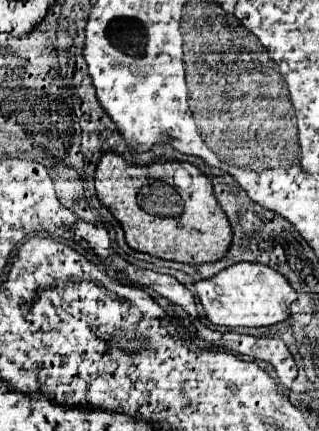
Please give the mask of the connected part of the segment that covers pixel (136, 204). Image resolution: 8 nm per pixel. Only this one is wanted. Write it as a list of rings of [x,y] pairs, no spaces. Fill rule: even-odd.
[[[108,152],[108,154],[102,154],[100,158],[94,184],[96,184],[98,200],[120,222],[128,246],[136,252],[144,252],[162,260],[176,260],[182,264],[198,266],[204,262],[220,260],[228,252],[228,246],[232,244],[230,222],[212,192],[210,180],[202,170],[198,170],[188,162],[156,162],[150,166],[138,168],[138,166],[130,166],[122,156]],[[176,168],[186,168],[192,174],[190,188],[184,192],[178,192],[174,200],[172,196],[154,200],[152,212],[146,212],[138,200],[142,188],[154,186],[156,182],[166,182],[176,190],[172,180]]]

